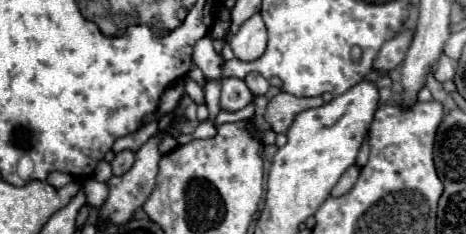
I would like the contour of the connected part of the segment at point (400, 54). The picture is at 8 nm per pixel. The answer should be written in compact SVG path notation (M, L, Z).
M401 30L397 36L387 40L375 60L375 68L383 72L393 70L405 58L411 40L413 40L413 30Z

